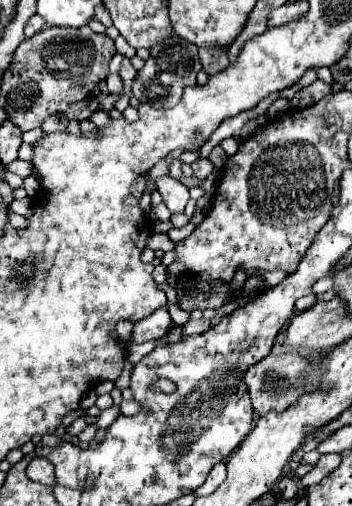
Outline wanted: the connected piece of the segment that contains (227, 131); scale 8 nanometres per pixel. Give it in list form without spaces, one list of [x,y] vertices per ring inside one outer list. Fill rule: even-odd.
[[[270,94],[266,98],[264,98],[256,107],[242,112],[241,114],[226,118],[213,132],[210,136],[209,140],[205,142],[203,147],[197,151],[199,158],[208,158],[210,155],[210,151],[220,142],[227,138],[233,136],[237,131],[239,131],[244,124],[252,119],[256,119],[262,115],[264,115],[268,109],[268,107],[275,101],[275,94]]]

